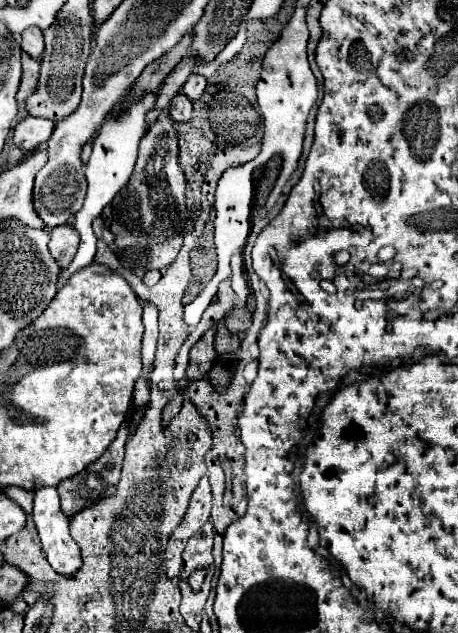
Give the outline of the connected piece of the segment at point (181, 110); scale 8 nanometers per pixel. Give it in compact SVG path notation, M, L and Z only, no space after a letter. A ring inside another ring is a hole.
M184 95L174 97L172 103L170 103L170 107L168 107L168 111L170 111L172 119L178 121L178 123L188 123L192 119L192 103L186 101Z

